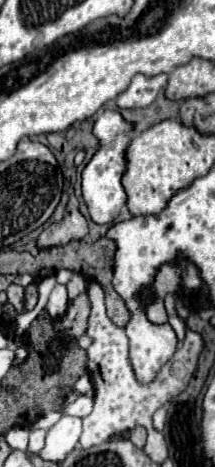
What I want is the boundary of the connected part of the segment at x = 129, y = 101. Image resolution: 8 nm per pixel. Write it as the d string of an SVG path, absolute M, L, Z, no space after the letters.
M135 75L131 85L117 97L117 107L119 109L131 109L131 107L147 107L155 101L157 93L165 87L167 75Z

